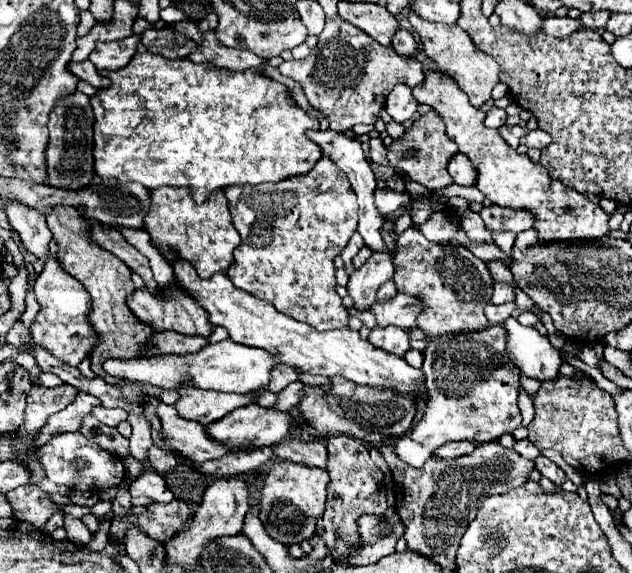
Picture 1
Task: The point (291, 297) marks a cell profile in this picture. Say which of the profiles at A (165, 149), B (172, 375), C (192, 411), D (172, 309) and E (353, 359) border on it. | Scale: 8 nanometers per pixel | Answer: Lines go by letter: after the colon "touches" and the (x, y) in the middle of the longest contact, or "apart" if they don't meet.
A: touches (275, 181)
B: apart
C: apart
D: apart
E: touches (278, 309)

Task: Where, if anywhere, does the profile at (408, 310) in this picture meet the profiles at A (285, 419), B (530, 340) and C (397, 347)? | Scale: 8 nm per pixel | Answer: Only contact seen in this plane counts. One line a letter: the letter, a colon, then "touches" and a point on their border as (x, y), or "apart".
A: apart
B: apart
C: touches (392, 325)

